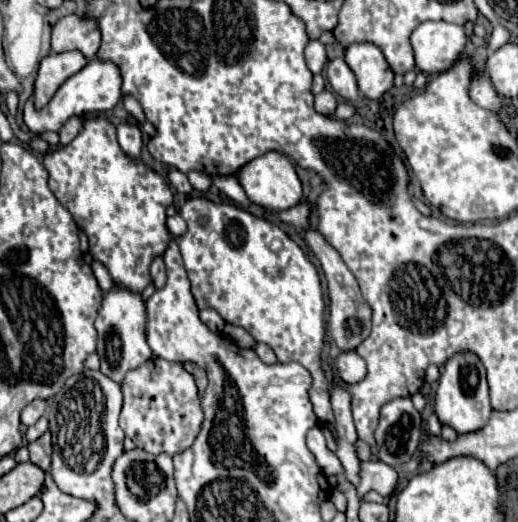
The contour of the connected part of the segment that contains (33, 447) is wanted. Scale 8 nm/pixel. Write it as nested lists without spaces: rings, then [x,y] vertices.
[[[44,432],[36,442],[30,442],[28,450],[30,450],[30,462],[40,466],[42,470],[50,468],[50,456],[52,456],[50,432]]]

